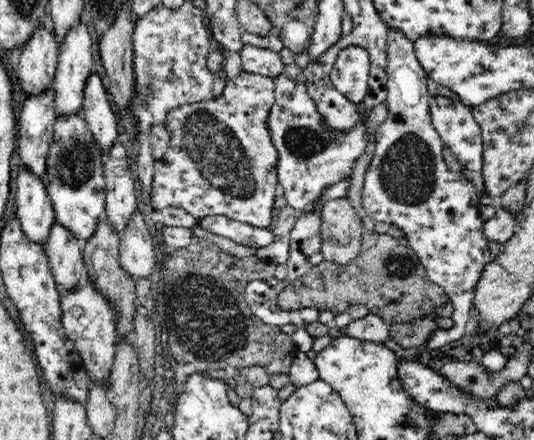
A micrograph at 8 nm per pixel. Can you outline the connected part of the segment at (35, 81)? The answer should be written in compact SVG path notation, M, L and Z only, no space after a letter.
M48 21L43 22L25 44L17 58L17 76L23 86L25 96L31 92L41 92L52 87L58 65L59 46L56 46Z

